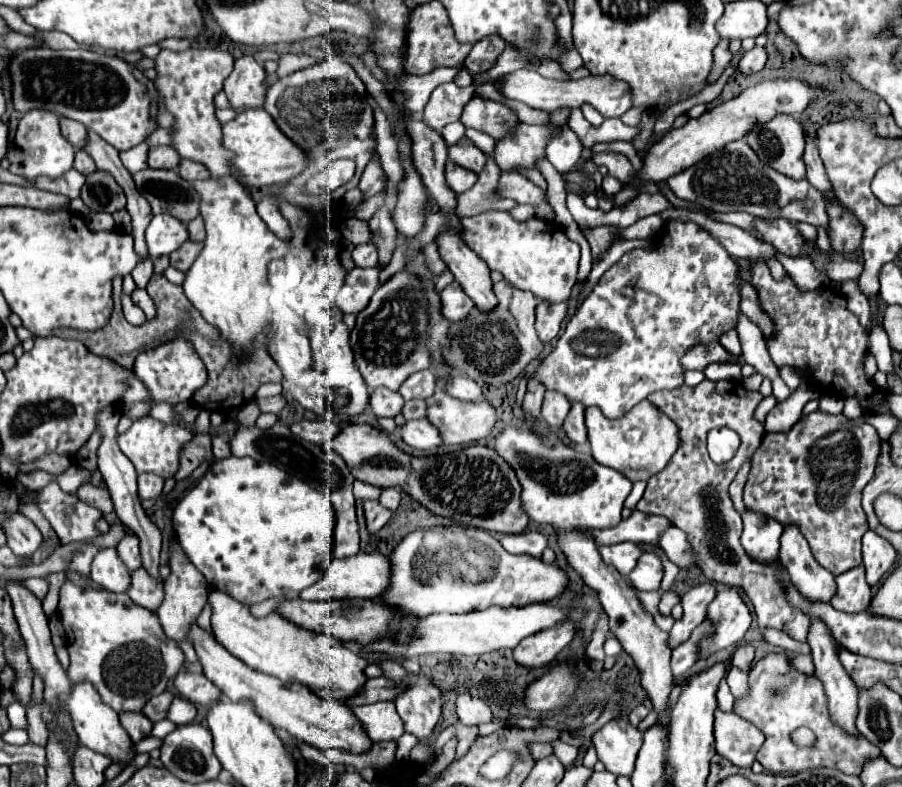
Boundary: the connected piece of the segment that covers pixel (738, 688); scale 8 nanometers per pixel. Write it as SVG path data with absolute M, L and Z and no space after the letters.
M729 666L729 672L727 672L727 684L731 688L731 694L735 698L741 698L741 696L747 696L749 692L749 682L747 682L747 674L741 672L739 668L735 666Z

